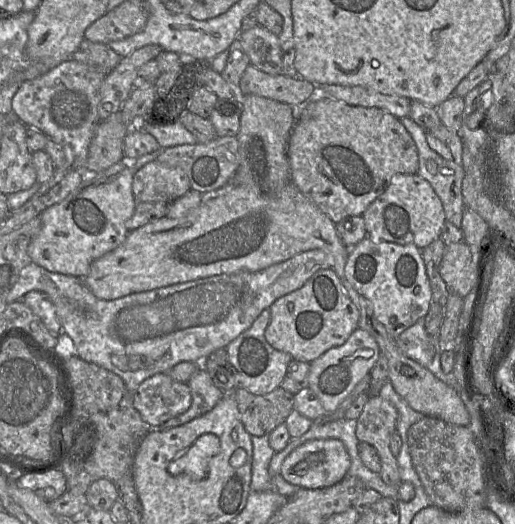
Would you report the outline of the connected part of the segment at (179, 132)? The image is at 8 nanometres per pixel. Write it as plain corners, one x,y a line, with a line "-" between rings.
138,119
132,123
131,129
145,131
152,135
163,149
185,144
197,144
195,136
191,134
180,121
164,126
153,126
146,123
143,119

